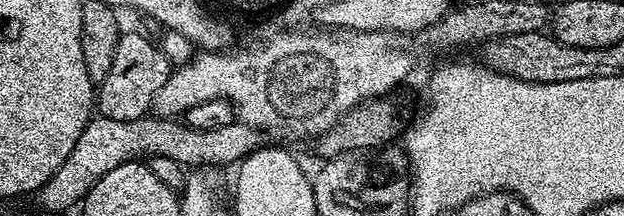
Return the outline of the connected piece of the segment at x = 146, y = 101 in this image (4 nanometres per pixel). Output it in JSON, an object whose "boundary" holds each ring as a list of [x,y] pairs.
{"boundary":[[[124,32],[117,43],[117,51],[113,54],[113,67],[109,67],[109,75],[97,89],[97,109],[109,119],[132,121],[151,113],[153,95],[161,91],[165,79],[169,79],[173,66],[165,59],[162,48],[155,45],[147,37],[139,33]]]}

